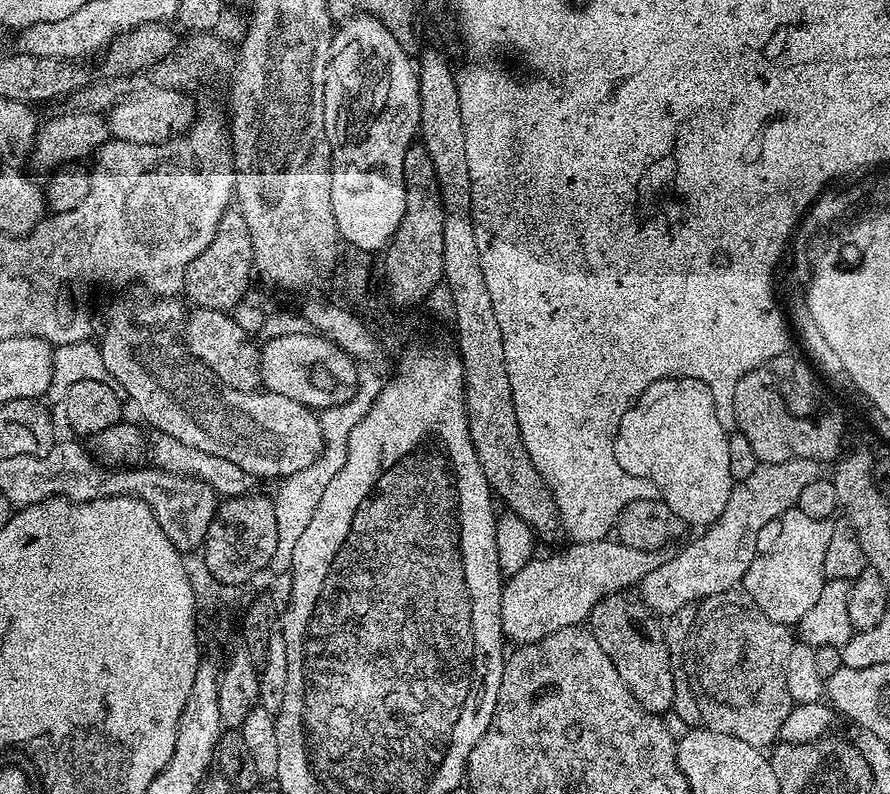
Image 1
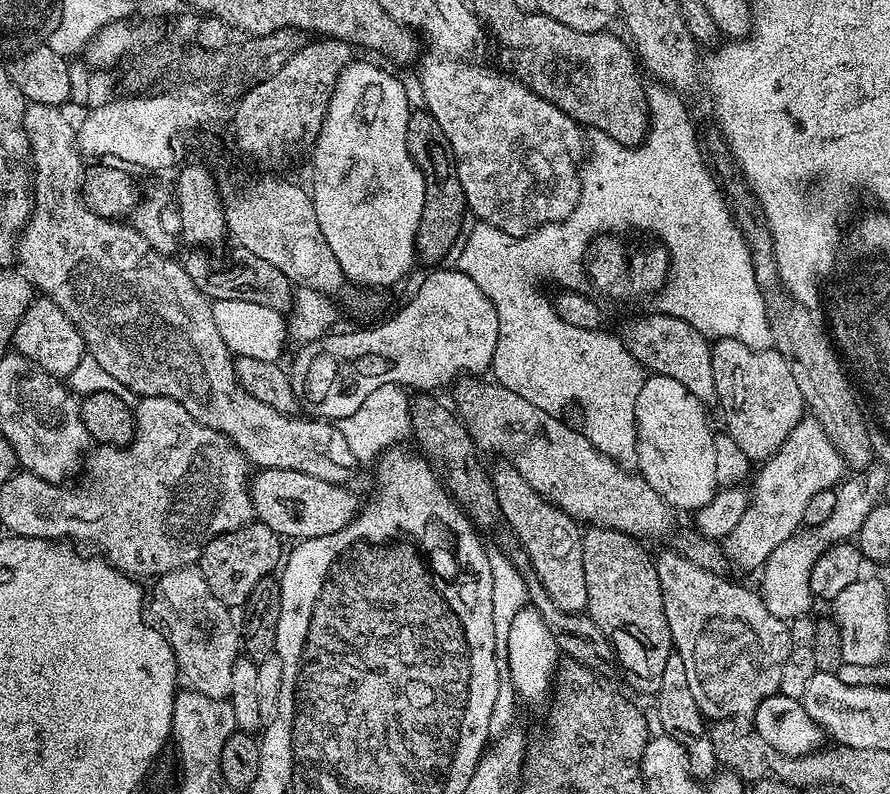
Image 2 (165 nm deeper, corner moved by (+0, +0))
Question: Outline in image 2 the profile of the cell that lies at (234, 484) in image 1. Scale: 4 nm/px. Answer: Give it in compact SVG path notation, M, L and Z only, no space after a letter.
M261 468L250 480L252 507L259 523L270 526L270 530L277 532L281 538L288 539L289 536L292 542L334 534L354 520L362 504L356 501L350 489L342 484L314 478L314 474L277 468Z

